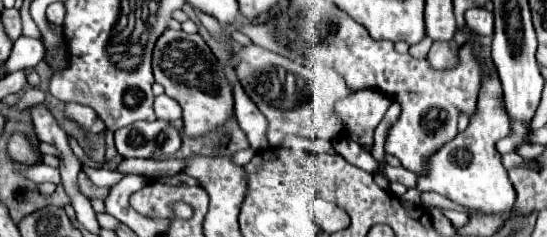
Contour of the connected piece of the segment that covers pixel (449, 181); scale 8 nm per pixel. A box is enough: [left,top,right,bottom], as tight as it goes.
[400,33,516,215]

